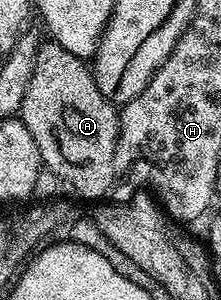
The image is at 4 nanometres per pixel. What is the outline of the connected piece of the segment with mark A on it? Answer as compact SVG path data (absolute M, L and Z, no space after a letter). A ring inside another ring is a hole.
M58 43L47 44L37 55L19 116L32 134L47 170L86 199L102 197L116 178L114 159L119 110L96 89L93 72L85 60Z

